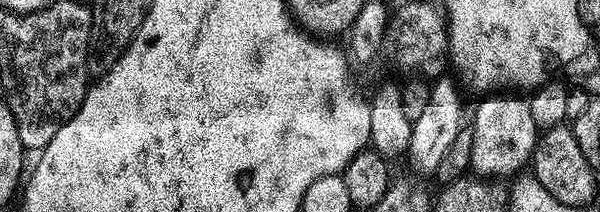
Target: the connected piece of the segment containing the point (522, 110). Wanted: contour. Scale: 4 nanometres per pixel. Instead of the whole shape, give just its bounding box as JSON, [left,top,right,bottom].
[470,95,538,177]

